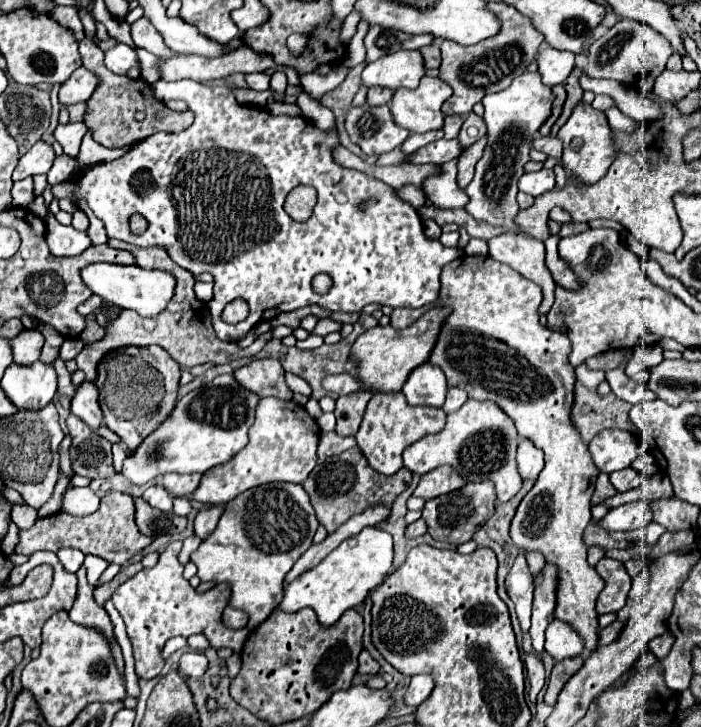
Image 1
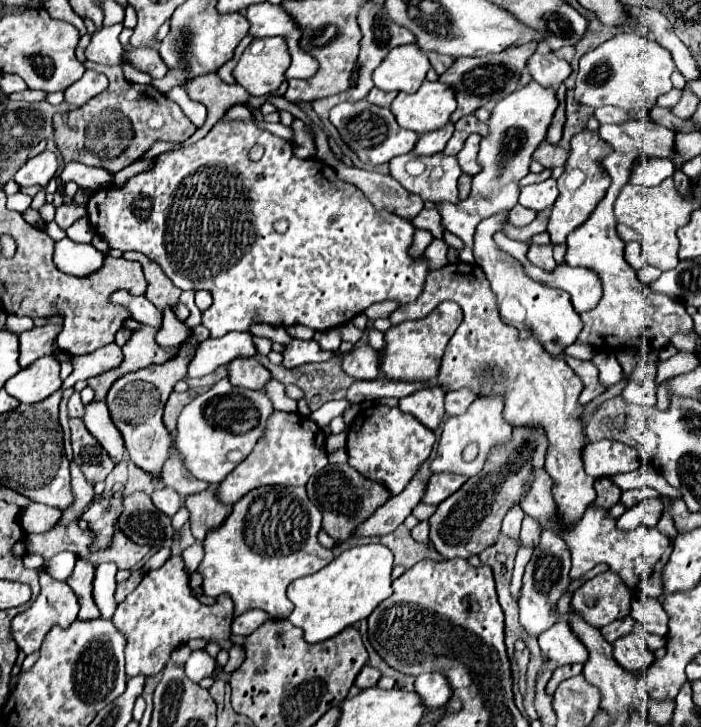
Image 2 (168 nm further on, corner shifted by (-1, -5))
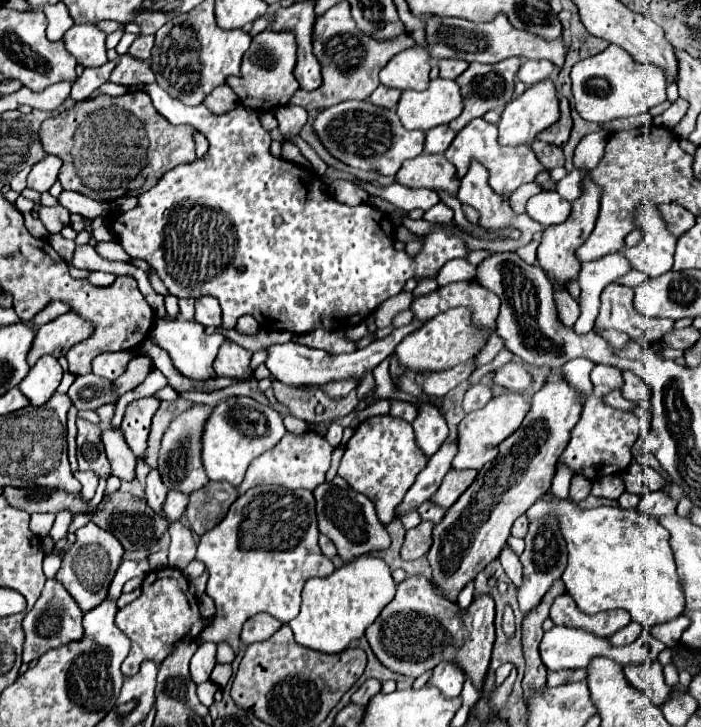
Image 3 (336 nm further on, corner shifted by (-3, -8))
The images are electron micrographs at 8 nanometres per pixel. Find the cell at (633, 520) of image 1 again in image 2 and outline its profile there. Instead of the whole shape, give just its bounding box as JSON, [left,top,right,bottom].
[617,498,663,532]

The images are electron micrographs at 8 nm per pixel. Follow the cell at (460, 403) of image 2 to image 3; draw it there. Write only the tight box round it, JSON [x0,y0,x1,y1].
[463,383,493,413]

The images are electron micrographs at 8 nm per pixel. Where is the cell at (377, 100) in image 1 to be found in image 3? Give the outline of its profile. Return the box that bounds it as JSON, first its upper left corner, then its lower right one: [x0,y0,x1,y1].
[369,85,401,109]

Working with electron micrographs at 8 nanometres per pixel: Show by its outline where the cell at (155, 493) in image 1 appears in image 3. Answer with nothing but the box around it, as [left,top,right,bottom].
[163,491,187,523]

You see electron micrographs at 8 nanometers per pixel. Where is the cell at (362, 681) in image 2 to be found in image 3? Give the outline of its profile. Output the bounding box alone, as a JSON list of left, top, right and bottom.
[351,679,381,705]

